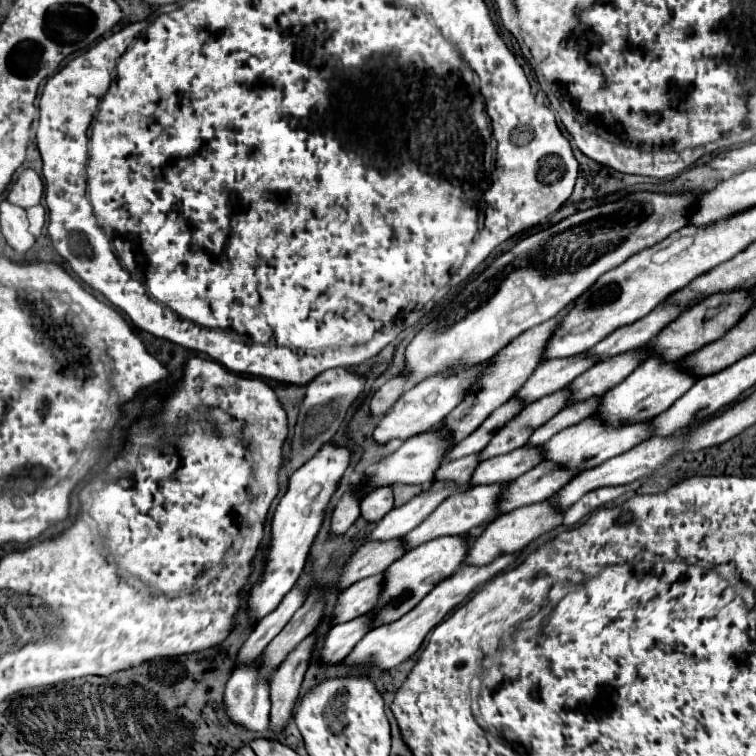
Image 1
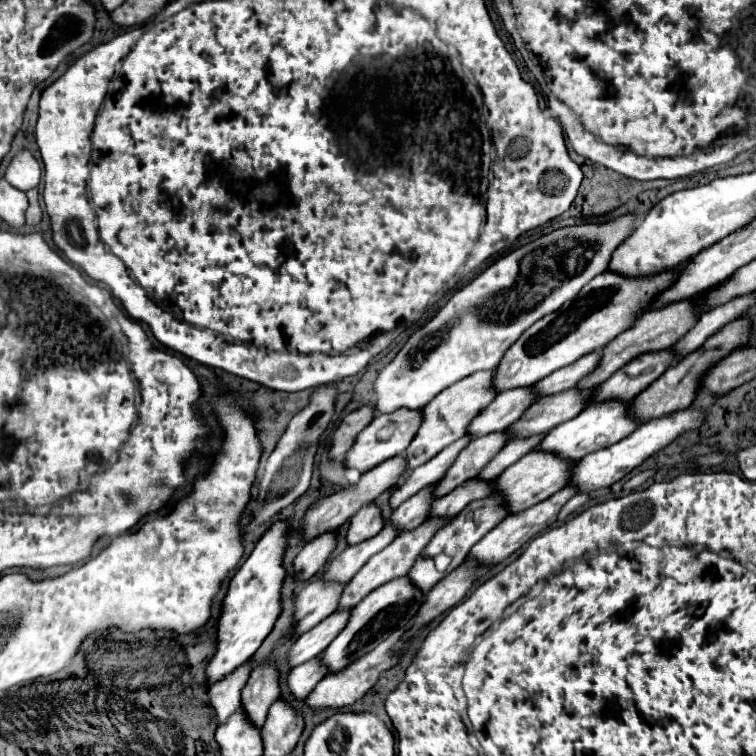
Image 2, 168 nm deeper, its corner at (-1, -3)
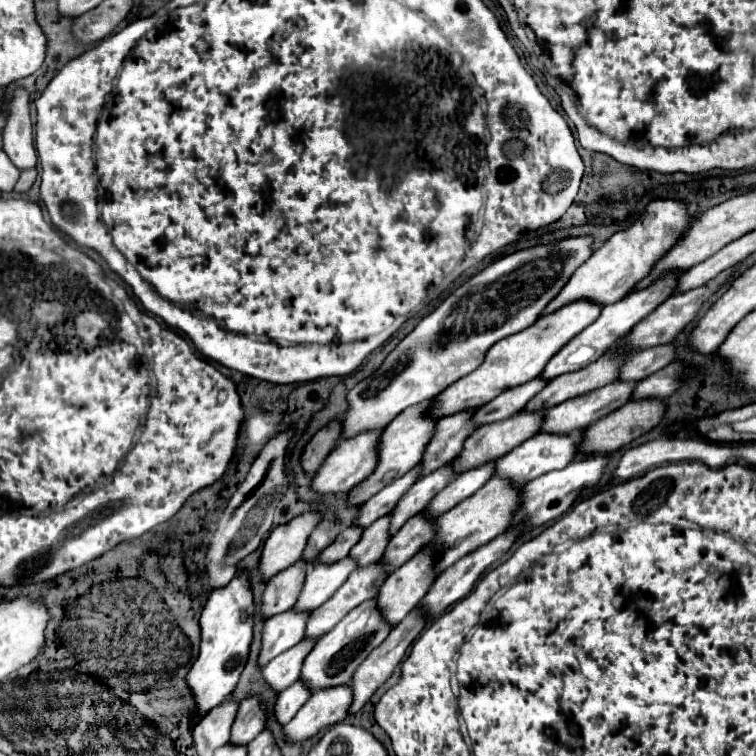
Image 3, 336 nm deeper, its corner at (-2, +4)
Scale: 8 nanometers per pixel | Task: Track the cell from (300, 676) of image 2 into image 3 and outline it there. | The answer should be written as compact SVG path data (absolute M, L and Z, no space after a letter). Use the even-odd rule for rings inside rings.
M298 679L296 683L292 683L284 691L280 691L278 703L276 703L278 721L282 725L286 725L296 715L296 711L308 701L308 697L310 697L310 689L306 687L306 683L302 679Z

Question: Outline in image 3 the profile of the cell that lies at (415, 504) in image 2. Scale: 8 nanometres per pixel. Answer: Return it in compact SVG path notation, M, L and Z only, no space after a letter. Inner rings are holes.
M384 515L376 519L362 535L362 539L352 547L352 557L356 557L358 565L368 565L376 559L382 557L384 549L388 547L390 541L390 515Z

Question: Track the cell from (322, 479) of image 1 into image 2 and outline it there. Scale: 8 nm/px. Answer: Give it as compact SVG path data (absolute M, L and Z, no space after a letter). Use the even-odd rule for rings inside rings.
M275 522L257 542L255 550L245 560L245 564L231 578L229 590L223 598L221 616L217 620L217 648L205 668L207 686L219 682L227 674L235 672L235 668L245 664L255 654L255 650L261 646L261 642L267 638L267 634L271 632L281 612L279 592L281 592L283 578L285 578L281 560L285 552L287 532L289 532L289 526L285 522Z

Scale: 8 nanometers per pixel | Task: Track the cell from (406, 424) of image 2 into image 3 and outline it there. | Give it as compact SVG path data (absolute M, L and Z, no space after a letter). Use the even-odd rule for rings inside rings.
M368 429L366 433L358 433L356 437L350 439L342 439L338 443L338 447L326 457L324 465L316 471L312 487L320 493L328 493L328 491L350 491L356 481L364 481L374 469L376 469L376 461L380 457L380 437L382 437L384 429Z

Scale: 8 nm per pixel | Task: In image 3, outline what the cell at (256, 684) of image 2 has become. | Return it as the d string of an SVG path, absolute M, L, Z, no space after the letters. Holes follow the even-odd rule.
M250 695L250 697L242 699L238 715L232 725L230 741L236 745L248 745L264 729L266 719L268 719L266 705L258 697Z

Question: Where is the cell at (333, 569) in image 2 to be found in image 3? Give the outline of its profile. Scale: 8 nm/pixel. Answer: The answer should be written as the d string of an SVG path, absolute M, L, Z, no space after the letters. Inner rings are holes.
M350 555L334 563L318 563L314 569L308 571L308 579L296 601L296 609L314 611L338 591L338 587L348 579L354 569L356 559L352 559Z

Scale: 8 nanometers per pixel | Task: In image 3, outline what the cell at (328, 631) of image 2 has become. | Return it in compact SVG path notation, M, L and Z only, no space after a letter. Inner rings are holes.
M302 639L300 643L296 643L294 647L290 647L288 651L280 653L278 657L274 657L264 669L262 675L268 681L268 685L280 693L282 689L286 689L288 685L292 685L292 681L296 681L300 677L300 669L304 663L304 657L312 651L312 647L316 645L318 639Z

